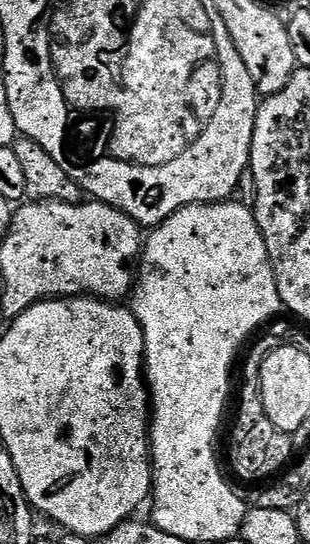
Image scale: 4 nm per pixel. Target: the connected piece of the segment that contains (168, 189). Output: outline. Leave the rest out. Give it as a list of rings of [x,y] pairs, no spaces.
[[[230,61],[225,67],[225,99],[219,102],[221,111],[217,111],[217,119],[213,119],[213,127],[207,127],[205,139],[197,143],[197,147],[188,147],[185,159],[177,159],[177,163],[166,167],[154,166],[151,174],[148,170],[136,171],[121,163],[101,163],[97,167],[86,167],[85,170],[77,169],[71,174],[73,180],[81,186],[86,196],[92,197],[98,203],[109,203],[115,209],[131,216],[142,228],[152,229],[159,226],[167,217],[171,217],[179,209],[183,209],[192,203],[220,203],[234,198],[233,190],[241,183],[241,178],[246,178],[249,167],[249,154],[253,144],[255,133],[255,121],[257,120],[257,108],[259,96],[257,86],[251,81],[251,73],[247,73],[247,67],[238,62]]]

